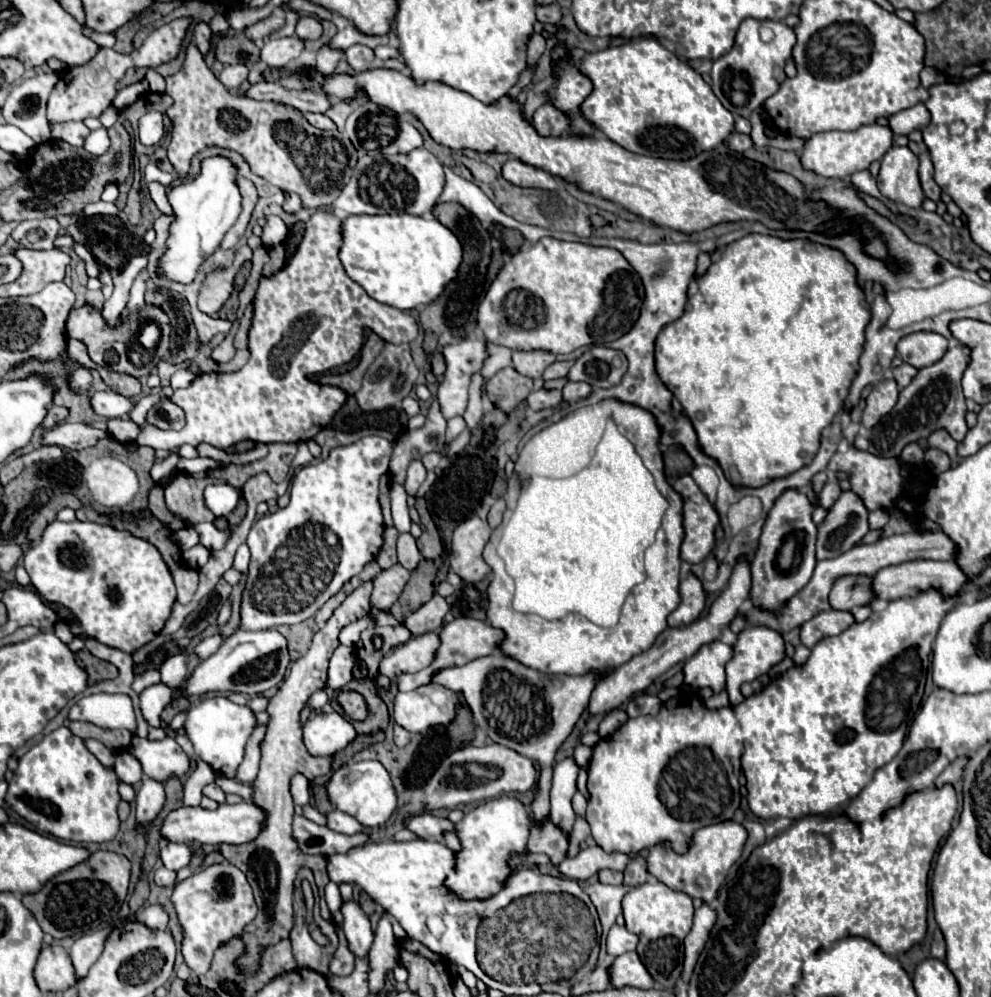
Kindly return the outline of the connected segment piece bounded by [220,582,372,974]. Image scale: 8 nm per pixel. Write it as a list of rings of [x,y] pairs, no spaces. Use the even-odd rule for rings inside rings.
[[[364,582],[362,588],[358,586],[342,602],[342,606],[334,610],[332,618],[316,632],[310,650],[294,662],[290,676],[284,680],[280,690],[270,698],[270,706],[268,706],[270,724],[268,724],[266,738],[262,742],[262,764],[260,764],[260,772],[252,784],[254,802],[268,812],[266,828],[252,842],[246,842],[240,846],[230,846],[230,844],[220,846],[220,854],[248,876],[248,882],[254,890],[254,896],[256,896],[256,902],[260,908],[254,922],[250,922],[244,928],[246,954],[238,960],[238,964],[242,964],[242,972],[254,974],[258,970],[258,950],[262,946],[272,946],[272,944],[280,942],[282,938],[288,938],[290,928],[292,928],[292,914],[294,914],[292,912],[292,890],[294,890],[294,880],[296,880],[298,870],[308,867],[314,875],[319,891],[324,891],[325,885],[329,881],[324,856],[310,856],[310,854],[298,852],[298,844],[292,836],[294,802],[292,802],[292,794],[290,794],[290,778],[300,772],[308,780],[314,780],[314,778],[330,772],[330,758],[314,758],[308,754],[308,750],[302,742],[300,712],[306,708],[308,698],[318,688],[326,688],[328,662],[330,662],[332,652],[340,644],[338,636],[344,626],[348,626],[350,622],[354,622],[370,612],[370,592],[372,592],[372,582]]]

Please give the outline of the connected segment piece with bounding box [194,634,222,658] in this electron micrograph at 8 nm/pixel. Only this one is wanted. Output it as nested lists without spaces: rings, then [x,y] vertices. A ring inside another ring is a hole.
[[[216,634],[216,636],[212,636],[212,638],[206,638],[206,640],[202,640],[198,646],[196,646],[196,654],[198,656],[202,656],[202,658],[208,658],[208,656],[212,656],[216,650],[218,650],[218,646],[220,646],[220,636]]]

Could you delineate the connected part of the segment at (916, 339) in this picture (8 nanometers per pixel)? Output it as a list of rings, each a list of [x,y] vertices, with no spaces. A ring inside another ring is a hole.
[[[914,332],[898,342],[898,356],[914,368],[936,364],[948,348],[948,340],[936,332]]]

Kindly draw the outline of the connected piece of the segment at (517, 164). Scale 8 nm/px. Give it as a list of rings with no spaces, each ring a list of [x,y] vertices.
[[[516,158],[508,160],[504,166],[502,166],[502,176],[514,184],[514,186],[524,186],[524,188],[542,188],[542,190],[556,190],[556,180],[544,172],[544,170],[538,170],[534,166],[528,166]]]

